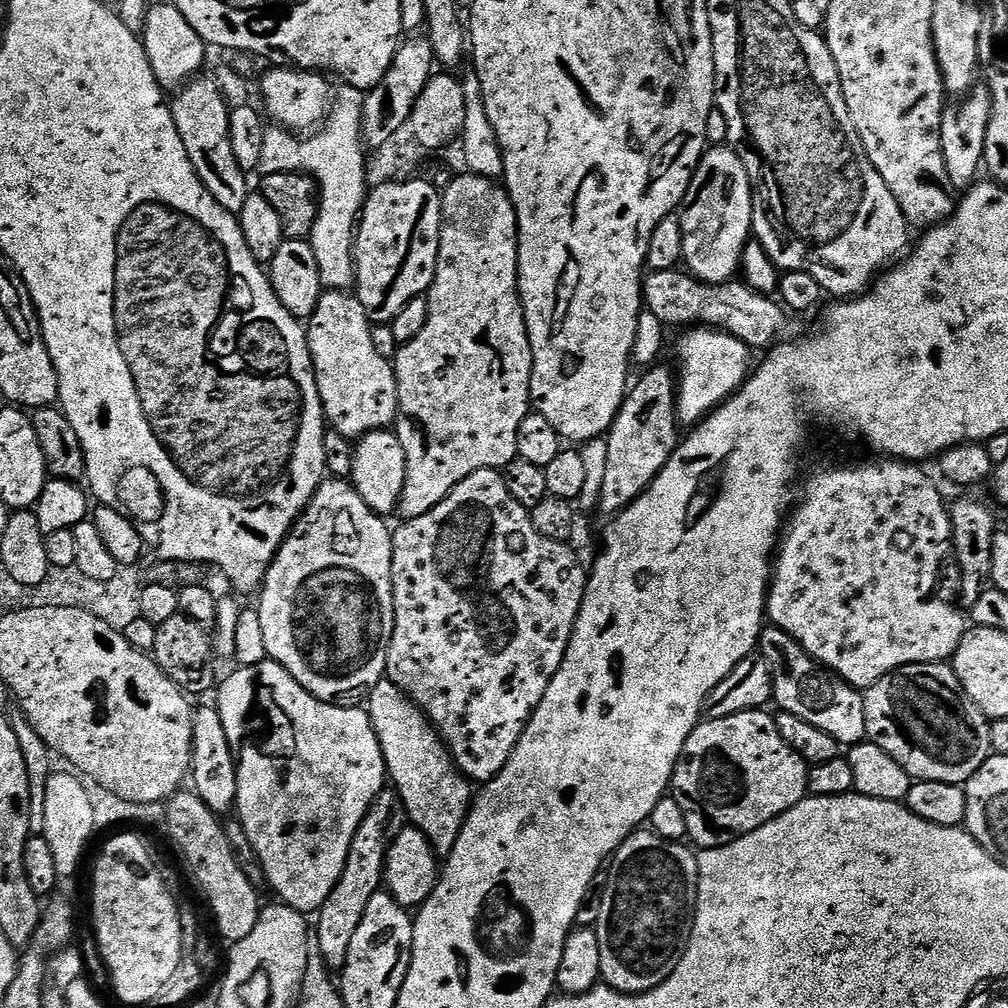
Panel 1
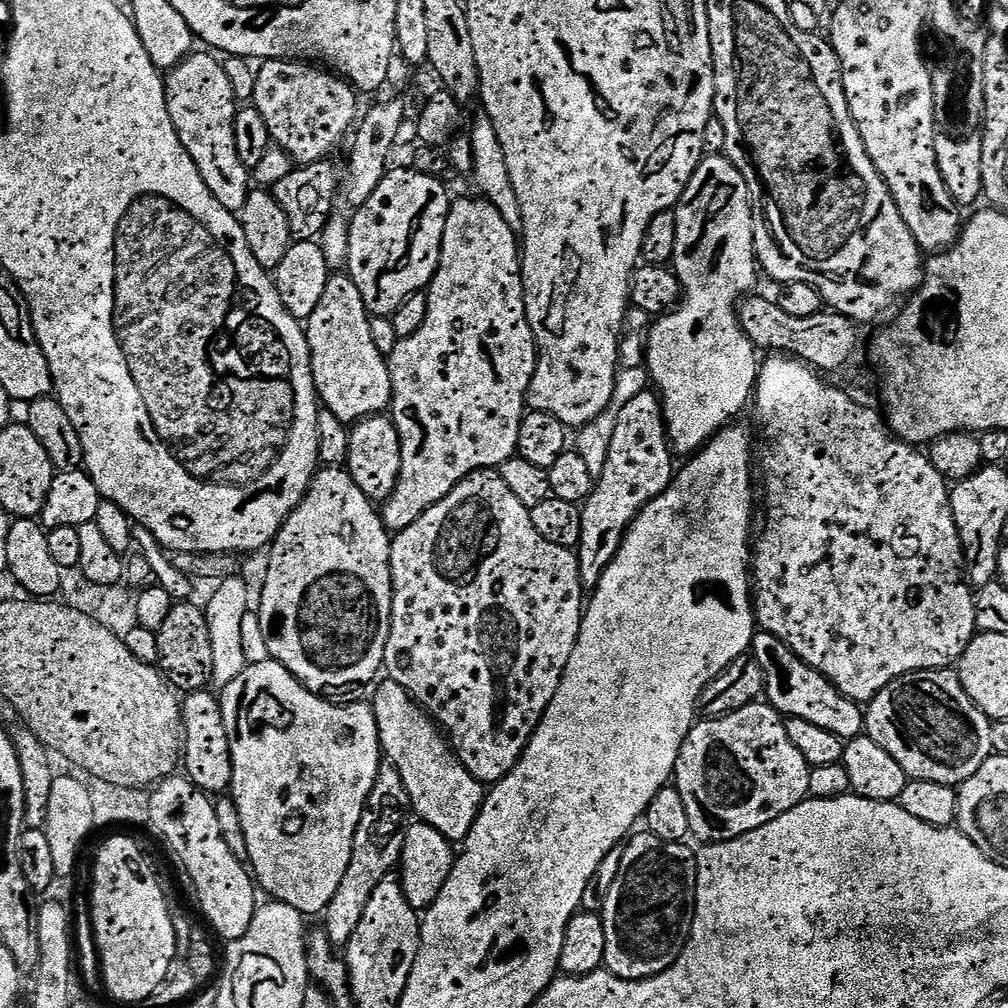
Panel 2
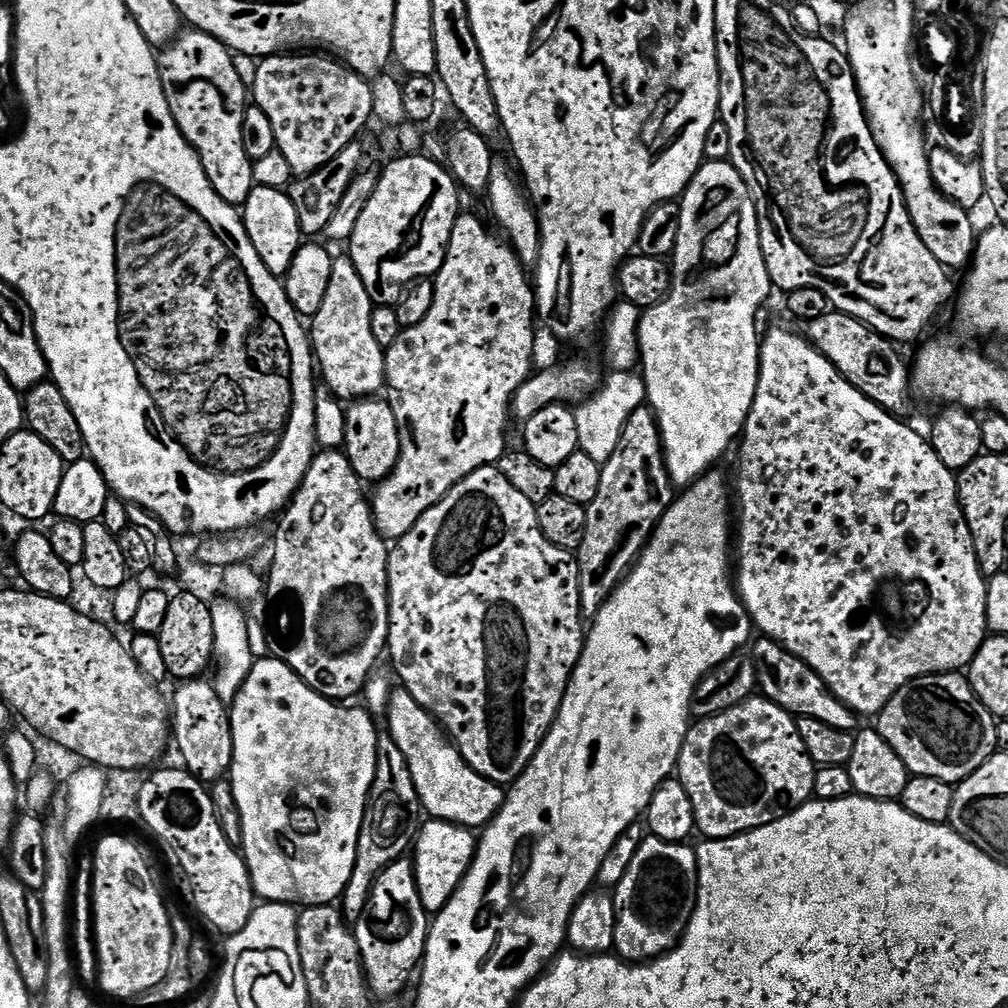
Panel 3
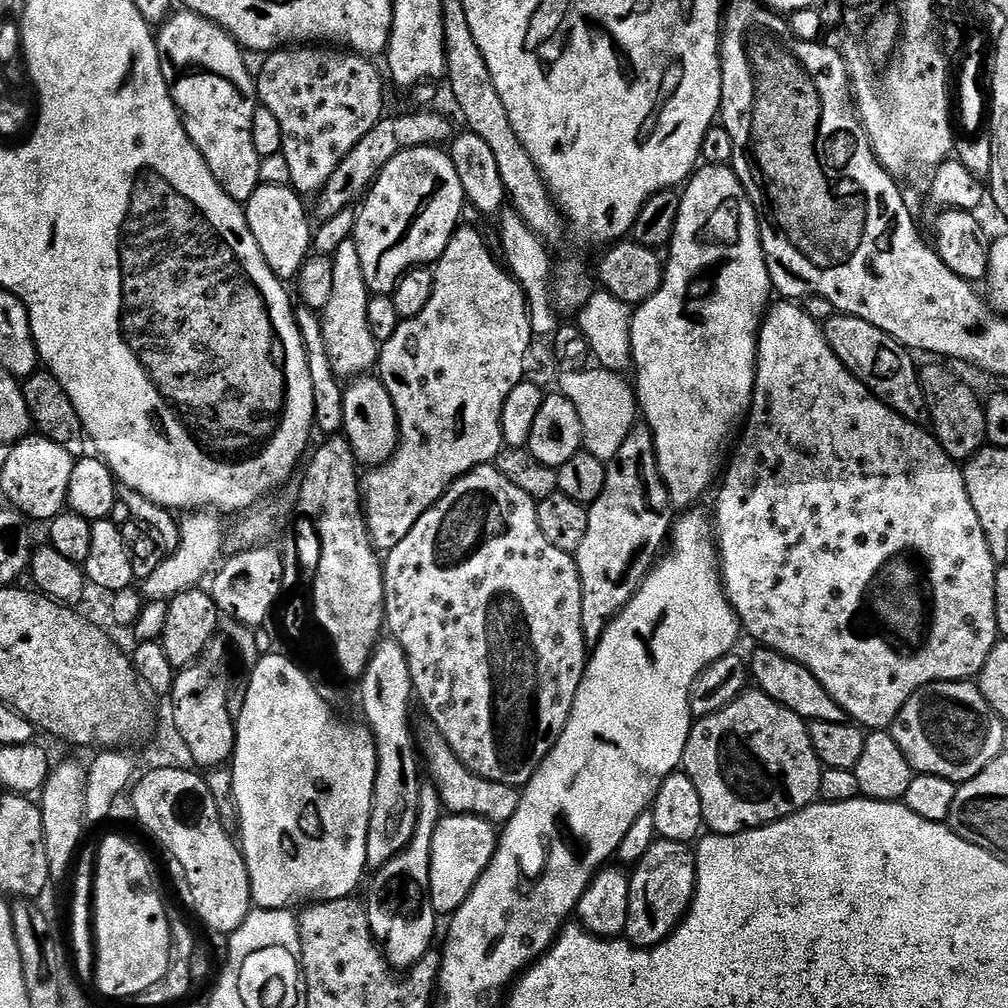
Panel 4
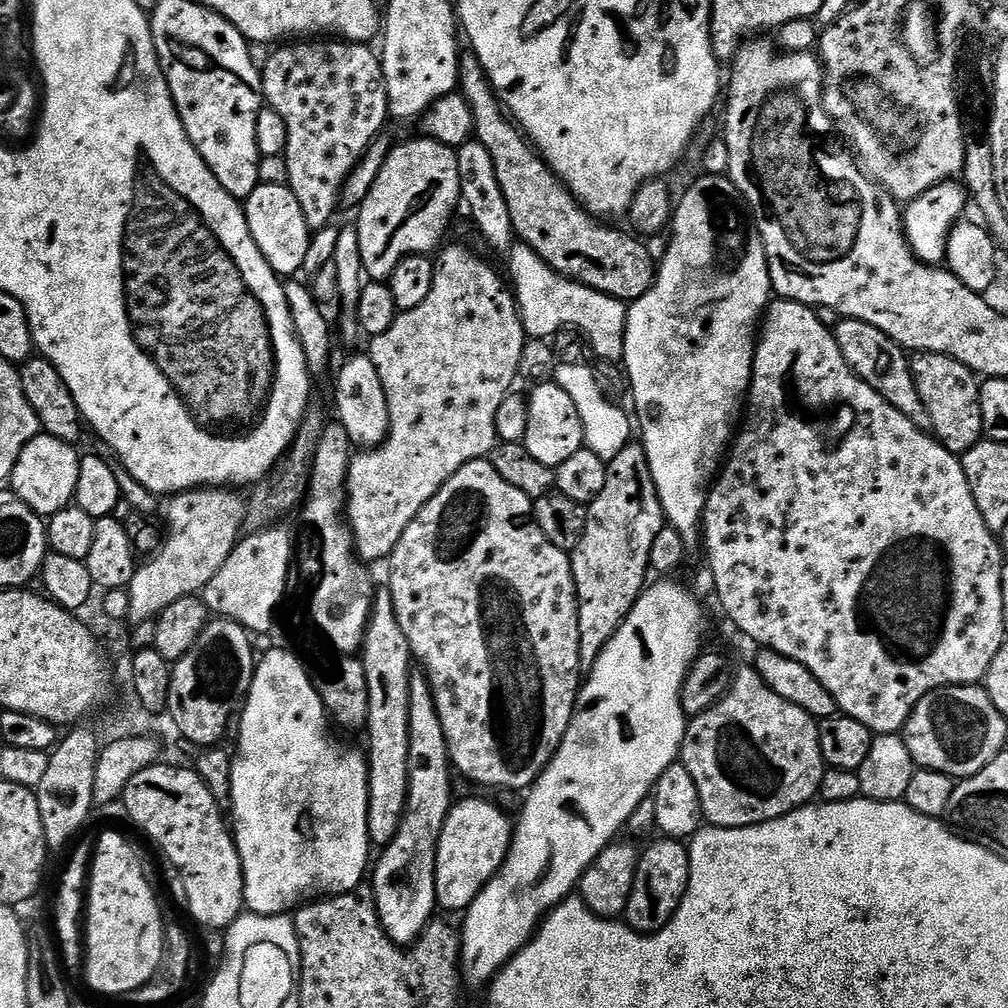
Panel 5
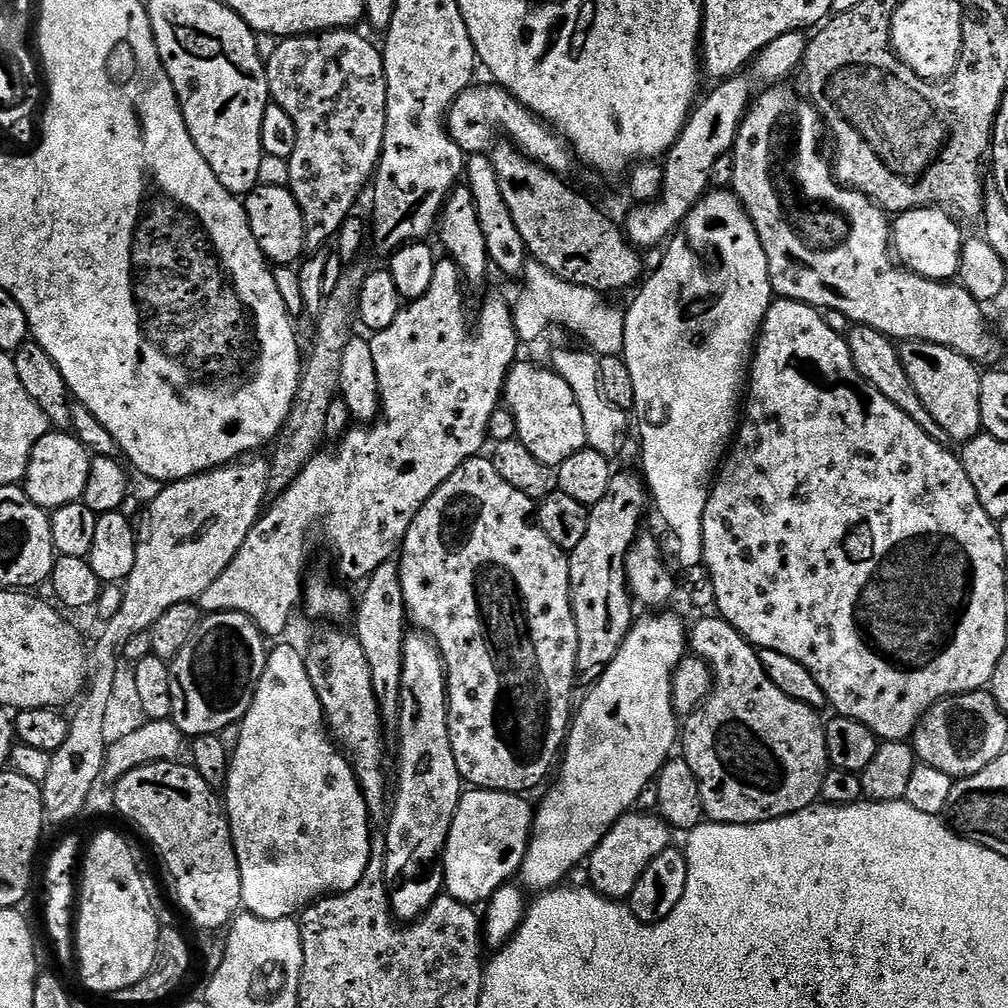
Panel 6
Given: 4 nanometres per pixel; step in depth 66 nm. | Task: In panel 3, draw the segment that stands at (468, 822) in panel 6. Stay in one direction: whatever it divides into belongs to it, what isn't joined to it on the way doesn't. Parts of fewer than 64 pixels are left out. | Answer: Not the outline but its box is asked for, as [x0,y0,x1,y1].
[410,818,477,913]

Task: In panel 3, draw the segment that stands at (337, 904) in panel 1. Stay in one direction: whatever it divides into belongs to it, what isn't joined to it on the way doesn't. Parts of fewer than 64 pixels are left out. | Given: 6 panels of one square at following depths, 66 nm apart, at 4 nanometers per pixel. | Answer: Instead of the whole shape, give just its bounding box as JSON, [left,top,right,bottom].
[342,734,421,921]

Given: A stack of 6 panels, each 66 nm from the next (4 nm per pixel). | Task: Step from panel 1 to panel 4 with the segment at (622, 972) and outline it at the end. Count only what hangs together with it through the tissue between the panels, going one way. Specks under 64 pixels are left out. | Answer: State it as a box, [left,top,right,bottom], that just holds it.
[623,839,696,948]

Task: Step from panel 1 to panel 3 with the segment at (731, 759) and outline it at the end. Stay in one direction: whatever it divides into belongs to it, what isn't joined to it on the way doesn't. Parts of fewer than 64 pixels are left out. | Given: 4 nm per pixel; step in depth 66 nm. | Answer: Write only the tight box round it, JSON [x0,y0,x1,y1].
[678,694,818,840]

